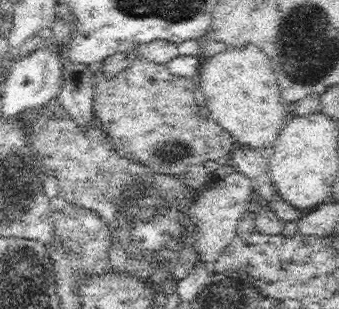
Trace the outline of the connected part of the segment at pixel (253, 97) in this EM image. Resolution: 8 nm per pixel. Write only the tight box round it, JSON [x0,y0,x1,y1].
[197,46,284,149]

